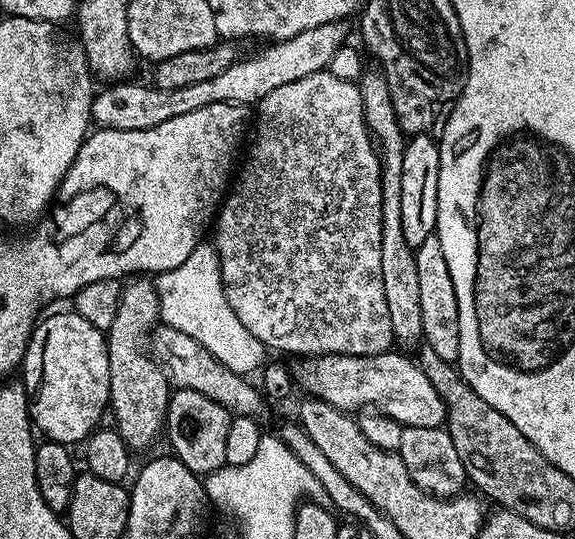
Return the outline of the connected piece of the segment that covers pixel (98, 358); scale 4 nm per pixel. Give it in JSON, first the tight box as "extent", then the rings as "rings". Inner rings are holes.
{"extent":[23,309,111,445],"rings":[[[72,309],[57,311],[54,315],[46,314],[33,328],[23,360],[25,360],[25,376],[23,382],[25,393],[29,396],[29,417],[32,426],[41,431],[46,440],[66,445],[80,444],[98,430],[102,422],[101,414],[106,414],[109,407],[109,390],[111,389],[111,369],[105,344],[106,332],[95,329],[91,321],[79,317]]]}

